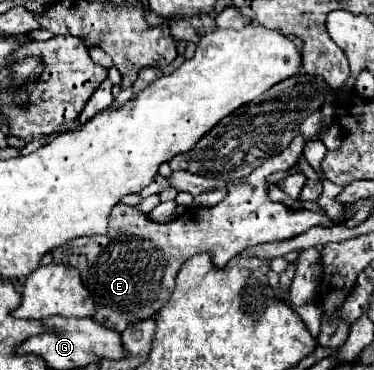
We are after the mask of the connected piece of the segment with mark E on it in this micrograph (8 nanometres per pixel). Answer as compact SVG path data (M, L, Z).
M298 135L284 153L264 161L244 179L228 181L232 189L228 195L214 207L208 209L188 209L182 215L176 215L168 223L156 223L148 215L140 213L136 207L118 203L108 219L108 233L94 237L80 237L64 243L62 247L52 249L56 263L76 267L80 277L90 289L90 295L96 303L96 313L92 319L104 327L122 333L128 325L154 317L174 289L174 279L180 265L198 253L208 253L214 259L214 267L224 267L232 257L244 249L268 241L284 241L296 233L304 233L314 225L334 225L346 219L342 213L336 219L312 211L290 211L282 203L268 199L268 176L280 169L292 169L306 145L304 135Z

